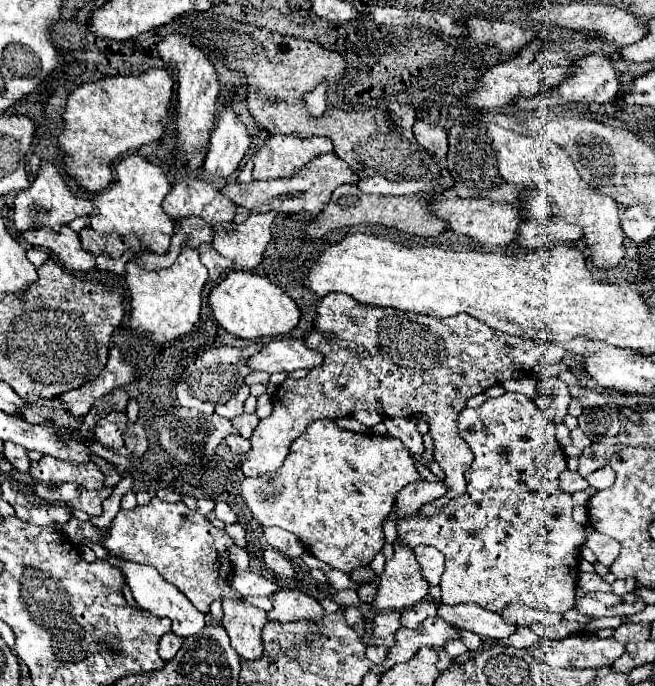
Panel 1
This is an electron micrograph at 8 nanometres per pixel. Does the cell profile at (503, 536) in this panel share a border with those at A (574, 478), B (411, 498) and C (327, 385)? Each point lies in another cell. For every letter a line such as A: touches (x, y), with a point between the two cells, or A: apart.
A: touches (560, 485)
B: touches (408, 516)
C: touches (465, 472)

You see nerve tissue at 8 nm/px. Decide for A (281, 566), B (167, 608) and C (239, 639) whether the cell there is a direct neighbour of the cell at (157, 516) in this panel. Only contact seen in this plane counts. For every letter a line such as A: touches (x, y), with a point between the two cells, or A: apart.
A: apart
B: touches (165, 579)
C: touches (230, 597)

